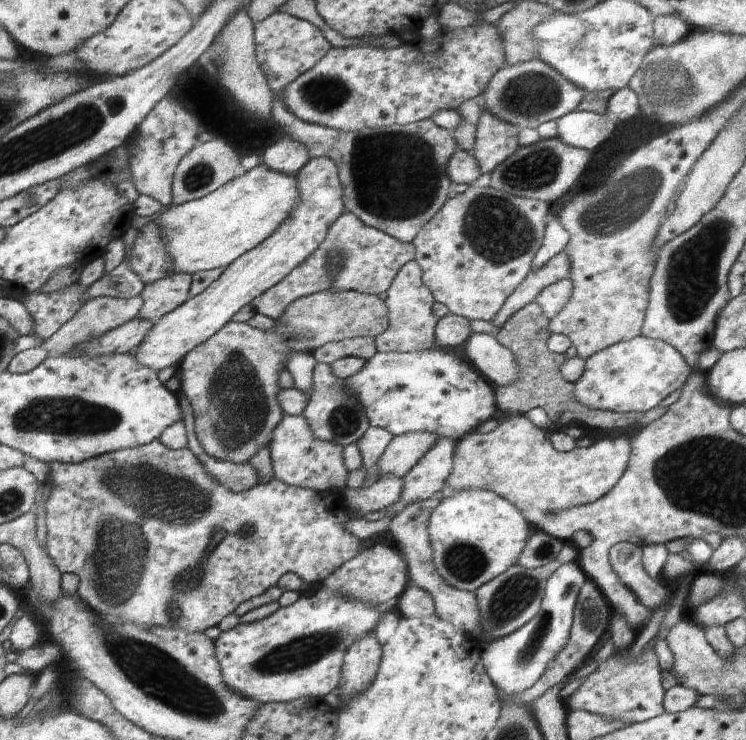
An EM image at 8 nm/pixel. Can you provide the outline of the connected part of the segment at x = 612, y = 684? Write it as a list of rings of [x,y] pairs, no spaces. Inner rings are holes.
[[[630,650],[616,652],[607,660],[598,661],[585,671],[585,682],[571,694],[566,704],[568,711],[587,710],[598,716],[628,721],[629,724],[647,721],[665,712],[663,698],[665,690],[661,685],[661,669],[653,650],[640,653],[636,658],[628,658]]]

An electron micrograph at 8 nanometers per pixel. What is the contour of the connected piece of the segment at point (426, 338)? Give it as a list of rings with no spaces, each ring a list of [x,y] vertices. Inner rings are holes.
[[[415,260],[407,262],[398,270],[390,288],[384,293],[389,325],[382,334],[373,338],[378,351],[412,352],[434,346],[437,318],[432,312],[432,305],[435,300],[431,290],[422,282],[422,273]]]

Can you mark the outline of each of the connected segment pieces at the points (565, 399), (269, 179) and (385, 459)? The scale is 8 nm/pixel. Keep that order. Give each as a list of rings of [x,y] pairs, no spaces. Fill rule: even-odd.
[[[536,302],[528,303],[517,310],[499,328],[496,340],[510,349],[517,358],[519,380],[509,387],[493,386],[495,404],[502,412],[512,415],[525,415],[530,409],[540,407],[548,418],[558,427],[567,427],[572,422],[580,422],[584,427],[602,428],[602,430],[638,430],[651,424],[668,411],[668,407],[654,406],[646,412],[619,413],[602,409],[590,409],[575,400],[575,384],[568,382],[561,373],[562,363],[567,359],[564,353],[548,352],[546,340],[549,337],[549,320]]]
[[[258,164],[202,198],[172,205],[154,222],[163,234],[163,241],[175,272],[192,275],[198,271],[225,269],[239,256],[256,248],[293,213],[300,198],[296,175],[285,175]]]
[[[413,432],[395,436],[377,462],[377,474],[404,478],[408,471],[439,441],[435,434]]]

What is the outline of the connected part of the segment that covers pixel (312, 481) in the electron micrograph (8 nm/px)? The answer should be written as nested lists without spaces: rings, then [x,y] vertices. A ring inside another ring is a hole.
[[[284,414],[273,428],[268,446],[273,476],[278,480],[295,487],[316,489],[318,492],[337,490],[346,493],[348,472],[342,458],[343,446],[316,439],[309,422],[302,415]]]

